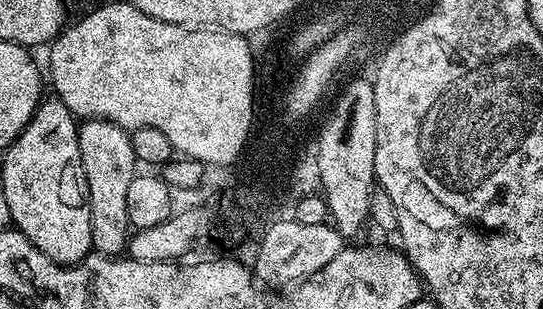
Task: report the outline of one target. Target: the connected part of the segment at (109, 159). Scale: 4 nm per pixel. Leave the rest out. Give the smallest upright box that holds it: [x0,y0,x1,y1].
[79,119,137,257]

